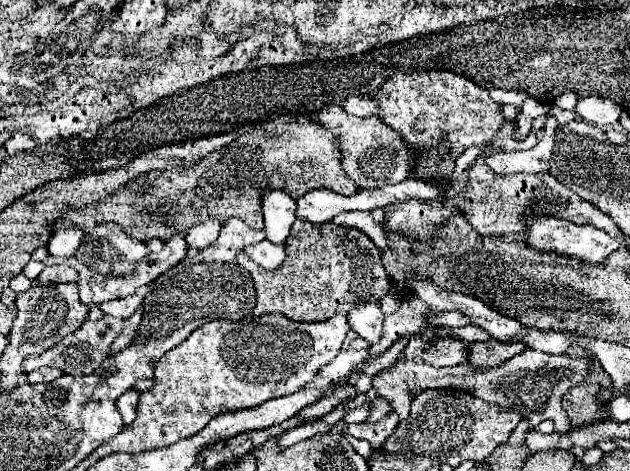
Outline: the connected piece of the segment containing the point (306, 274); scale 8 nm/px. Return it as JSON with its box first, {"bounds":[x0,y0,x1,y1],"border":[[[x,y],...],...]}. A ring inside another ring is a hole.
{"bounds":[237,220,389,322],"border":[[[297,220],[287,238],[285,252],[287,258],[283,266],[271,272],[259,270],[259,266],[244,252],[240,252],[237,256],[238,262],[243,262],[243,266],[251,272],[255,280],[255,290],[257,290],[257,306],[253,310],[255,316],[279,312],[295,322],[323,322],[335,314],[347,314],[349,310],[363,306],[367,302],[379,302],[389,292],[389,276],[381,264],[381,254],[377,246],[361,230],[341,228],[333,222],[309,224],[305,220]]]}

